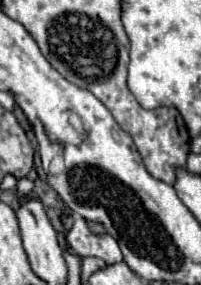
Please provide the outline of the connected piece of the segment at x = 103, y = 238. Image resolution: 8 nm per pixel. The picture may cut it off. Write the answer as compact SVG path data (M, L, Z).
M82 217L74 219L74 225L68 231L66 239L76 255L82 255L82 257L94 255L104 259L108 265L122 261L122 253L116 241L108 237L108 233L92 233Z

